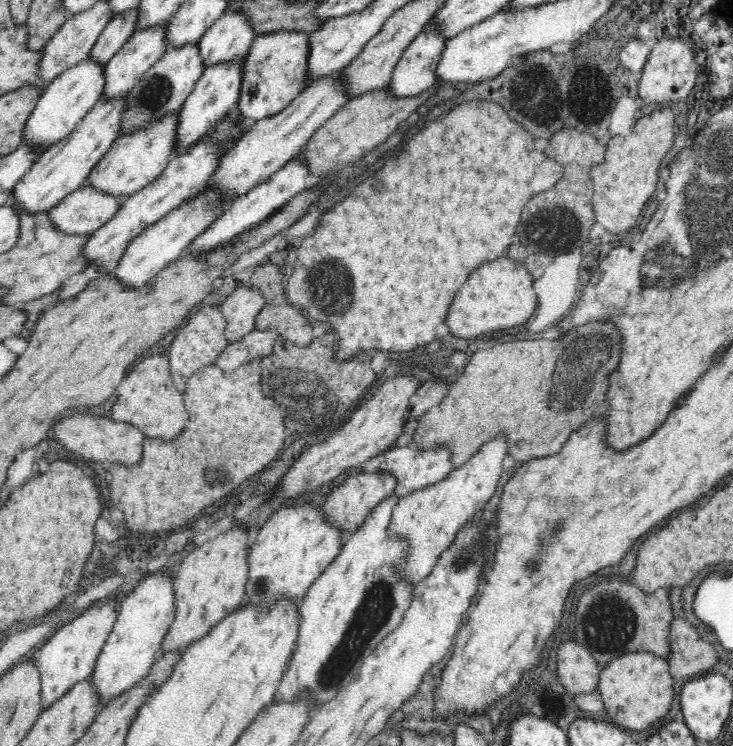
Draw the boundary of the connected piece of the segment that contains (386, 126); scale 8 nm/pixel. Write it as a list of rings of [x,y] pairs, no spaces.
[[[437,81],[426,93],[418,94],[415,97],[397,98],[389,96],[388,89],[378,88],[372,92],[366,92],[362,97],[350,99],[344,106],[341,106],[316,133],[301,146],[299,157],[308,167],[314,176],[326,176],[330,172],[336,172],[340,166],[346,166],[354,162],[356,158],[362,158],[368,150],[382,144],[401,122],[422,102],[427,100],[438,89],[442,81]]]

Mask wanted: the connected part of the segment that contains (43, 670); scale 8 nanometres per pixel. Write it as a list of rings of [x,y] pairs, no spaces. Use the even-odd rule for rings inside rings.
[[[120,592],[110,594],[106,600],[98,600],[92,608],[84,610],[78,618],[64,624],[56,630],[56,634],[46,640],[46,644],[38,650],[36,665],[39,666],[42,708],[49,707],[59,699],[71,686],[81,679],[88,679],[95,669],[96,660],[103,652],[103,646],[108,640],[118,617],[118,600],[122,599]]]

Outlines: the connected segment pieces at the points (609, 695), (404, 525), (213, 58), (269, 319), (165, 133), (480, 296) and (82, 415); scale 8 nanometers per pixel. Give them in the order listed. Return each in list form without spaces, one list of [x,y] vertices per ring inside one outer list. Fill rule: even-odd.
[[[632,651],[602,667],[597,691],[603,708],[615,724],[630,730],[646,730],[670,710],[674,700],[673,682],[669,662],[665,658],[646,651]]]
[[[508,431],[498,432],[492,439],[485,442],[469,459],[464,461],[464,465],[449,473],[447,478],[440,482],[421,487],[415,491],[407,492],[406,495],[395,506],[391,516],[391,530],[395,534],[402,535],[404,539],[410,539],[410,556],[406,560],[406,570],[410,573],[412,588],[417,582],[425,577],[436,564],[437,558],[441,555],[449,543],[452,542],[453,535],[463,526],[465,518],[470,518],[472,514],[478,513],[485,508],[485,504],[494,496],[496,486],[500,483],[506,468],[504,460],[508,456],[508,441],[506,435]]]
[[[226,10],[212,26],[205,30],[197,42],[205,68],[210,68],[211,65],[224,65],[228,62],[238,64],[242,58],[245,58],[255,35],[256,32],[252,28],[251,22],[243,12]]]
[[[288,302],[265,304],[256,316],[254,326],[258,331],[276,330],[280,337],[297,346],[308,346],[315,340],[309,317]]]
[[[176,112],[175,114],[166,114],[166,116],[162,116],[160,120],[152,120],[146,128],[140,128],[141,130],[138,130],[136,133],[120,137],[116,141],[112,143],[112,146],[109,148],[109,151],[104,154],[104,156],[95,164],[94,167],[92,167],[92,170],[90,171],[90,174],[88,175],[88,178],[86,179],[86,184],[89,185],[89,188],[96,189],[97,192],[100,193],[106,193],[109,194],[110,197],[118,197],[118,198],[127,198],[129,196],[132,196],[136,194],[139,190],[142,190],[144,186],[148,186],[150,182],[156,180],[160,174],[162,174],[162,170],[166,168],[168,161],[171,159],[173,154],[173,148],[174,148],[174,136],[176,135],[176,127],[177,127],[177,115],[179,112]]]
[[[506,254],[498,260],[490,260],[476,268],[458,288],[446,316],[446,325],[452,330],[453,336],[477,341],[524,328],[525,322],[537,307],[537,294],[533,284],[533,276],[521,262],[510,259]]]
[[[76,412],[70,414],[70,418],[62,418],[54,424],[54,434],[58,436],[60,444],[66,446],[74,454],[80,454],[82,458],[90,458],[94,462],[124,462],[124,464],[136,464],[142,458],[142,442],[144,434],[120,420],[110,420],[108,418],[94,418],[88,412]]]

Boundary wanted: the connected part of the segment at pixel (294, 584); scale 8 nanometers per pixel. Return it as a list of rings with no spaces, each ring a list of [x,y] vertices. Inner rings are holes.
[[[312,502],[280,506],[257,533],[248,554],[250,573],[244,594],[244,602],[250,604],[268,603],[285,592],[302,602],[308,587],[336,558],[348,536],[338,523],[330,522],[326,514],[322,514],[320,506],[312,506]]]

